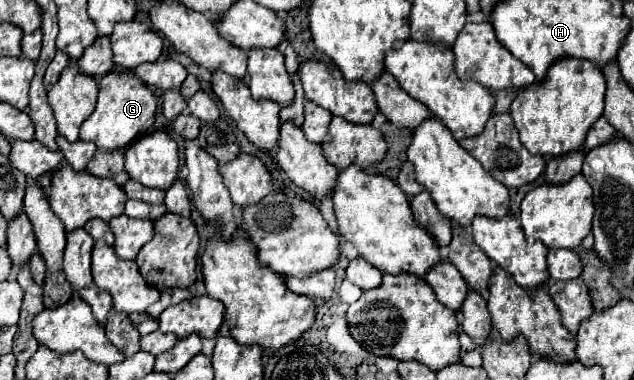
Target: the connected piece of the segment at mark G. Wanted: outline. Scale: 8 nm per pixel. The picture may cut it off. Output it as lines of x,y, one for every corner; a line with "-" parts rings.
133,71
103,75
99,79
97,107
81,125
79,137
83,141
69,143
65,137
57,137
57,145
63,151
65,159
71,163
71,167
75,171
83,171
85,165
91,161
95,149
101,149
101,151
123,149
133,139
145,135
155,121
155,111
157,111
157,97
153,95
153,91
139,77
133,75

